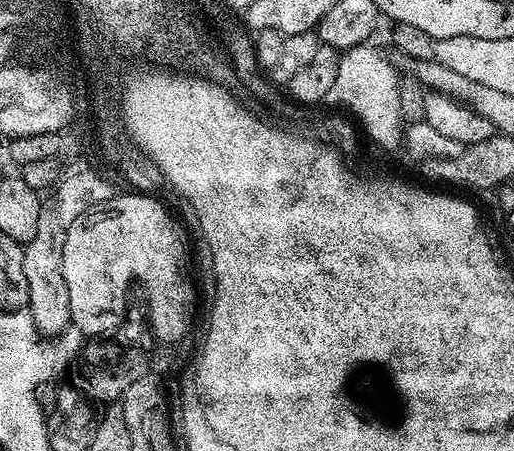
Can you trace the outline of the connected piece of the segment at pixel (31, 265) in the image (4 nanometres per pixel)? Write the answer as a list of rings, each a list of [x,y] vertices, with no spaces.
[[[42,209],[39,213],[39,224],[35,237],[24,246],[24,271],[29,289],[27,307],[33,322],[36,323],[38,332],[47,337],[62,334],[70,324],[69,296],[62,273],[66,231],[64,220],[61,221],[57,214]]]

